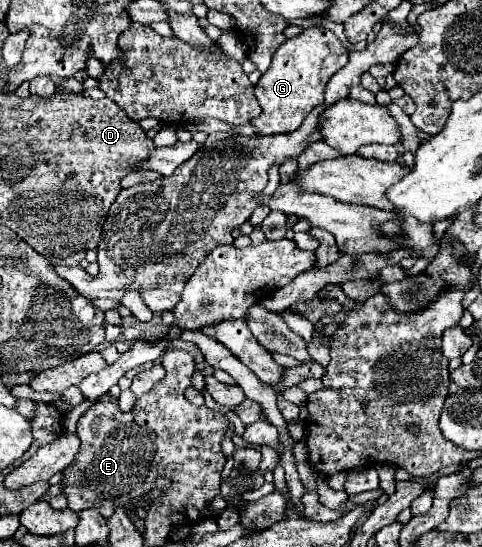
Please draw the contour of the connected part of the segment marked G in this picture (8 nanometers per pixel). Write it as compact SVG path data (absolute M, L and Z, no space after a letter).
M309 26L299 36L285 40L273 56L269 70L261 76L255 86L255 96L263 108L261 116L251 120L257 134L287 134L301 126L305 116L323 104L323 94L329 78L347 64L347 48L341 40L325 28Z

